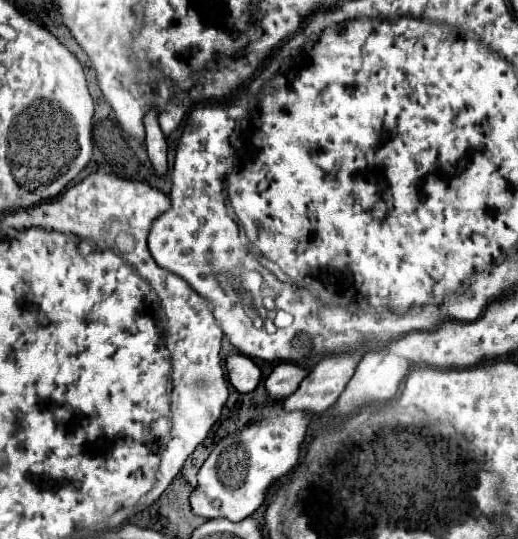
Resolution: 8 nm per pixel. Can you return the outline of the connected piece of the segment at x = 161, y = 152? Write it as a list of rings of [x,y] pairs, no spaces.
[[[150,108],[148,114],[144,116],[144,126],[146,126],[146,150],[150,156],[150,162],[156,168],[156,174],[162,176],[166,172],[166,136],[160,130],[158,124],[158,110]]]

